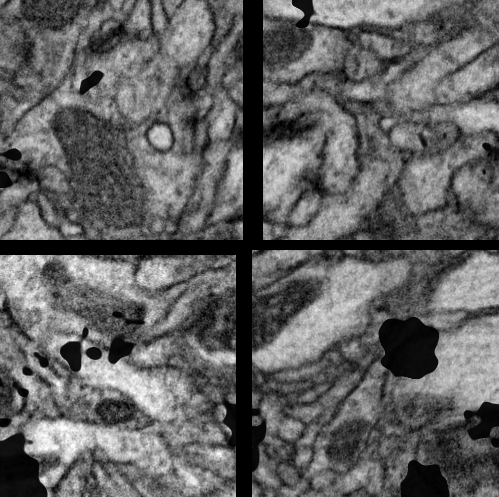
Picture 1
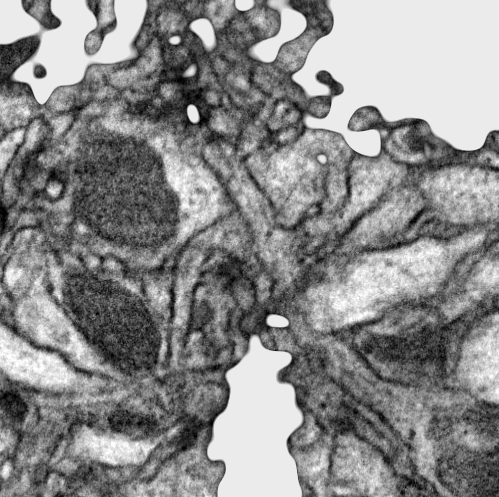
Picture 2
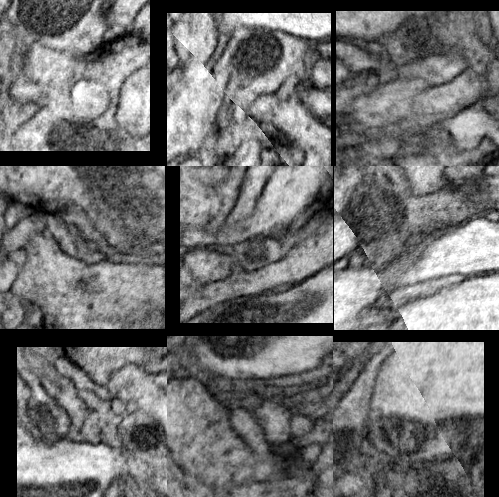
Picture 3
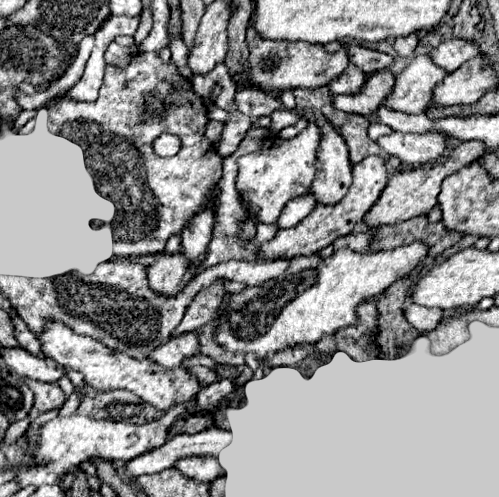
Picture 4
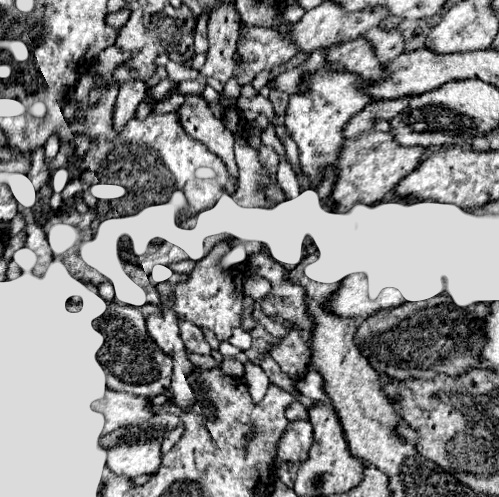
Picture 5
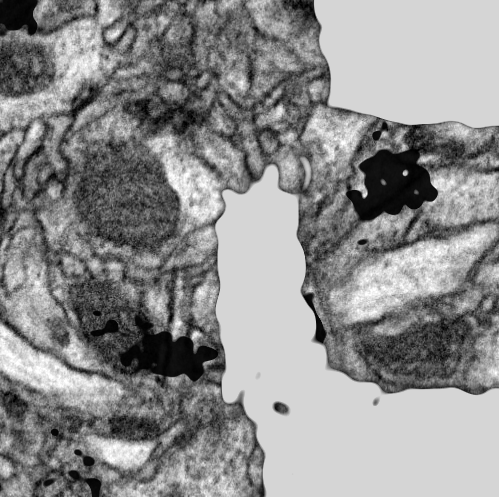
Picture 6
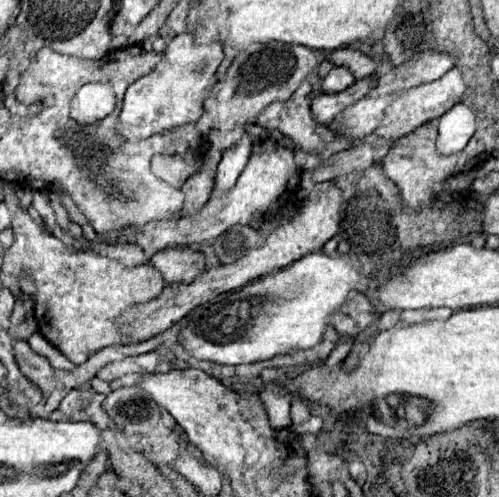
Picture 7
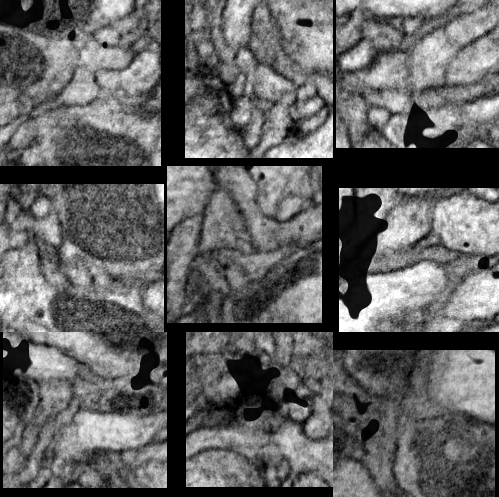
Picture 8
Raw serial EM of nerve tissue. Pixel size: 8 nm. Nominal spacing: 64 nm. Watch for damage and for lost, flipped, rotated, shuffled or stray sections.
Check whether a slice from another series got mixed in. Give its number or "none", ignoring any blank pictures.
none

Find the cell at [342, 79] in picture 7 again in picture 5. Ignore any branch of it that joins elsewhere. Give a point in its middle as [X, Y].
[355, 55]

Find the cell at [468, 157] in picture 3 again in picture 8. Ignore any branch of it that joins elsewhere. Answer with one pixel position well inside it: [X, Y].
[405, 226]

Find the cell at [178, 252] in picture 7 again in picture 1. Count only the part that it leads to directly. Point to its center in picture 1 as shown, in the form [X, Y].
[158, 272]

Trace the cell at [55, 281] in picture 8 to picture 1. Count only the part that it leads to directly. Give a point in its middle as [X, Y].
[49, 210]

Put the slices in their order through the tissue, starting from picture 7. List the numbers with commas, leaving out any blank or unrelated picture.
7, 3, 1, 4, 8, 2, 6, 5

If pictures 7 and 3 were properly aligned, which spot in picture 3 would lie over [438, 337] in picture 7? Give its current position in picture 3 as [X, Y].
[444, 305]

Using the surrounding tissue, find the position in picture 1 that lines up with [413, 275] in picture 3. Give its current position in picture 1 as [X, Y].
[424, 306]

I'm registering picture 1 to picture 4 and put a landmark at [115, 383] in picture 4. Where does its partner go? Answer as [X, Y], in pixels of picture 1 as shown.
[105, 383]

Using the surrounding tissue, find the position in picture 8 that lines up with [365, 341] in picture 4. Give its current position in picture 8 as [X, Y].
[365, 355]

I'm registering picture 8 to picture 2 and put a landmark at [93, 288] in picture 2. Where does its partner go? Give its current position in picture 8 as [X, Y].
[85, 309]

